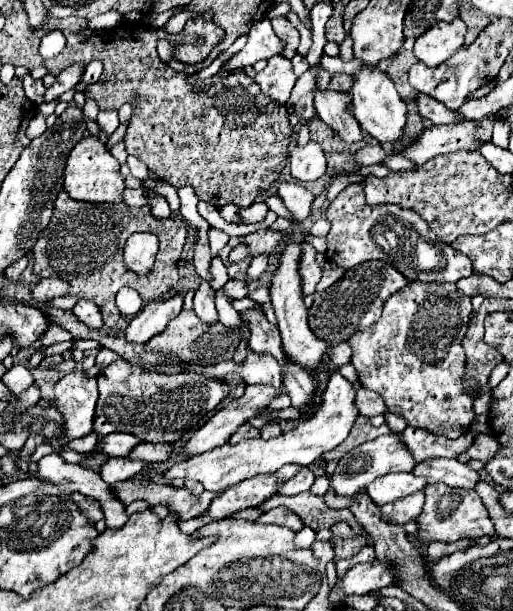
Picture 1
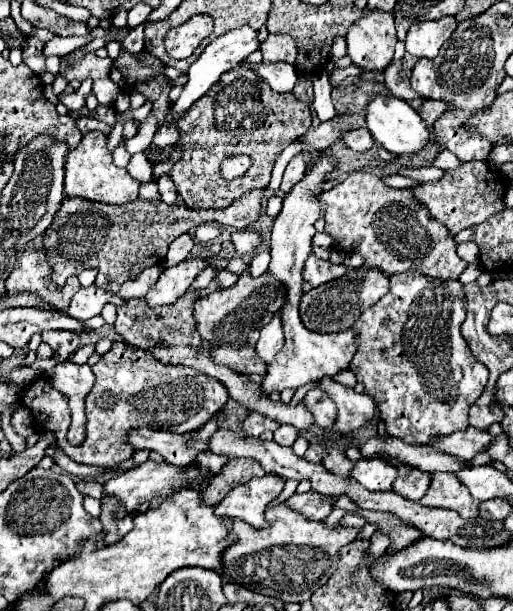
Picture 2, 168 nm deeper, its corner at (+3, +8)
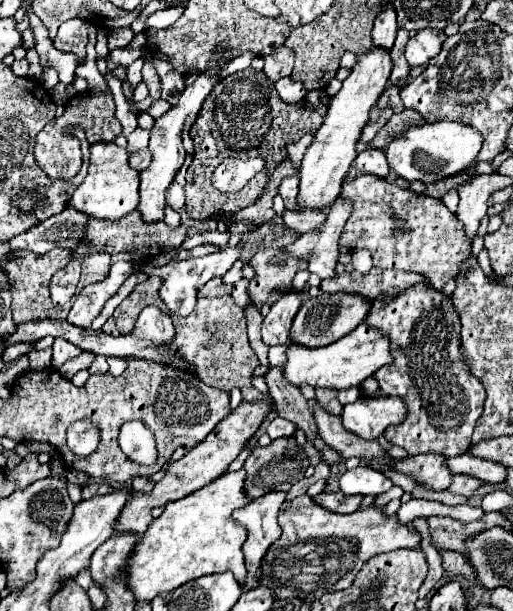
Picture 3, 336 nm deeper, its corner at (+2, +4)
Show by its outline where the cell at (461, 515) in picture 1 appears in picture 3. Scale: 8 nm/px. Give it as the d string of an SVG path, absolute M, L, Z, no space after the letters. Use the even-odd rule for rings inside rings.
M456 474L452 480L452 486L448 488L452 494L462 494L466 498L472 498L474 492L484 484L484 480L478 480L474 476L466 476L466 474Z

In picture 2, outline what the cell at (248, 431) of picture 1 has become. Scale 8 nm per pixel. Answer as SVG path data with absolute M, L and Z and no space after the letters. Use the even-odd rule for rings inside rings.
M249 412L249 416L243 422L241 432L245 438L259 438L265 430L277 430L277 428L279 428L279 422L269 420L257 412Z

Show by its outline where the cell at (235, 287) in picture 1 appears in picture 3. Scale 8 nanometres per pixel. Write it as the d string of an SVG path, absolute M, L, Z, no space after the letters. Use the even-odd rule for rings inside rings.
M338 198L328 210L326 222L322 228L314 228L306 234L302 234L294 244L286 246L284 250L304 258L308 262L308 270L316 274L320 280L336 276L336 264L338 264L338 236L350 218L352 204L350 200Z

